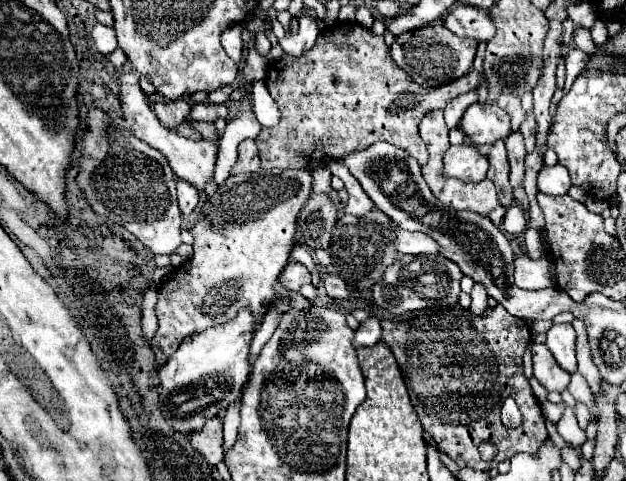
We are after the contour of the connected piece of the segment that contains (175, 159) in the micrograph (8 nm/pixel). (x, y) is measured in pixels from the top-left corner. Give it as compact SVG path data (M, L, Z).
M122 71L122 75L118 77L118 87L120 87L120 93L118 93L118 99L120 99L120 105L122 105L122 113L124 113L124 121L128 123L128 127L132 129L132 133L142 139L144 143L148 143L150 147L162 151L162 155L166 155L172 171L192 183L196 189L204 191L206 183L212 181L212 175L214 175L214 163L216 163L216 153L218 153L218 143L214 141L208 141L208 139L200 139L200 141L194 141L194 139L186 139L186 137L180 137L176 135L174 131L166 129L158 117L152 113L152 107L146 99L146 95L142 93L140 85L138 85L138 77L132 73L132 71Z

